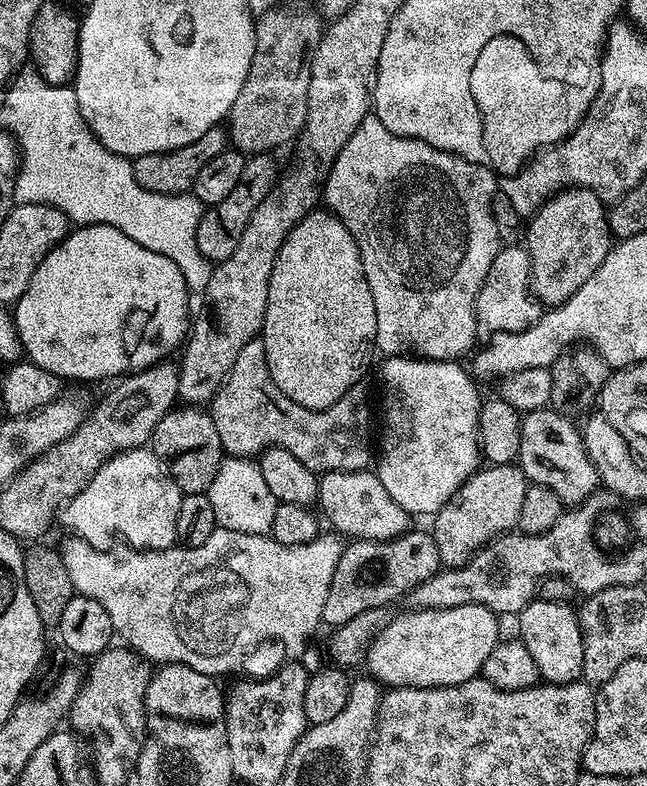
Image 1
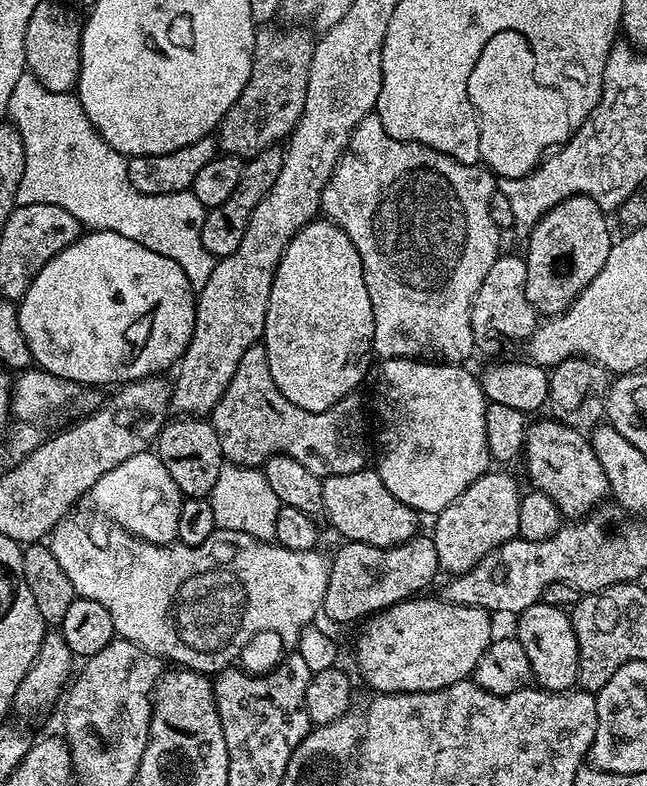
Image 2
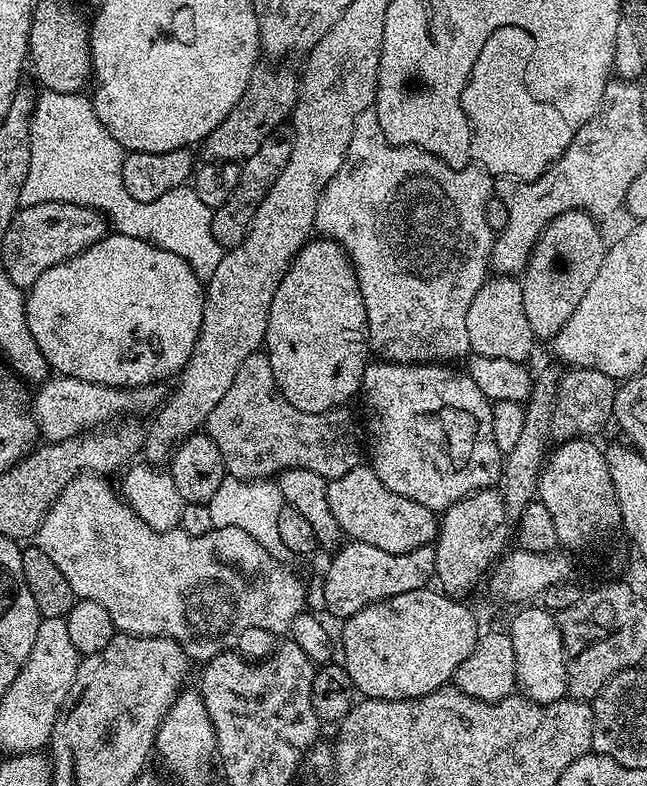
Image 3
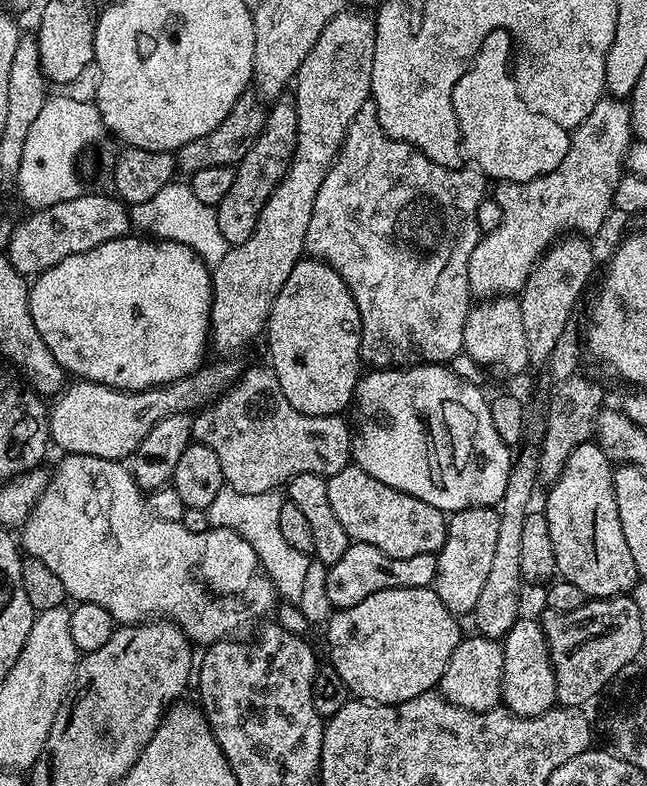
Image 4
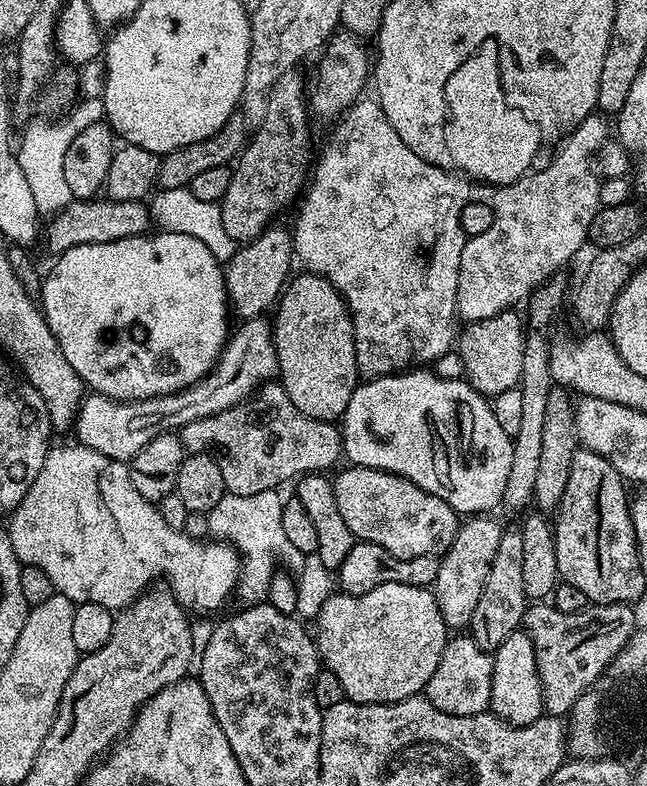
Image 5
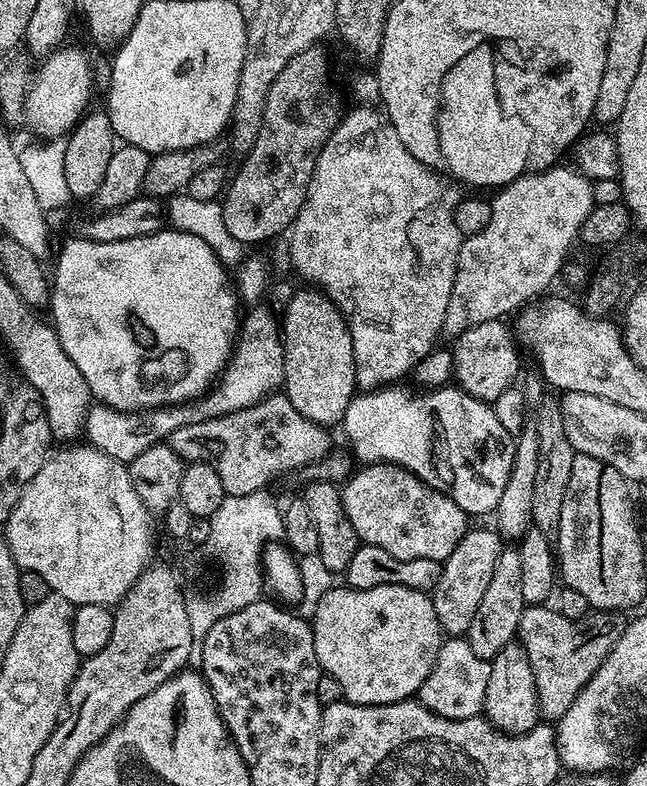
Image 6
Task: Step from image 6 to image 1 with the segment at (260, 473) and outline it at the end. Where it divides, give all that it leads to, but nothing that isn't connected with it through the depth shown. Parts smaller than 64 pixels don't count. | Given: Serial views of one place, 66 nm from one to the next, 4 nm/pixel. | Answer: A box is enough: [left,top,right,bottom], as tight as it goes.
[210,339,373,474]

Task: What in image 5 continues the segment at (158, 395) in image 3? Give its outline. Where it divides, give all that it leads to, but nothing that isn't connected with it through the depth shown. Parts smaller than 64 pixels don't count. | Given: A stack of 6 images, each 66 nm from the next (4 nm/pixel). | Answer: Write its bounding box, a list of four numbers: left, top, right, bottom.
[75,316,280,462]

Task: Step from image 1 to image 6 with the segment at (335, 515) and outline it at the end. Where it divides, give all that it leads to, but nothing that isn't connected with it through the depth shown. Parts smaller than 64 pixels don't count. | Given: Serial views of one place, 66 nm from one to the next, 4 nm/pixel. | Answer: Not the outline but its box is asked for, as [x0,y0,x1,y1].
[342,464,470,561]

